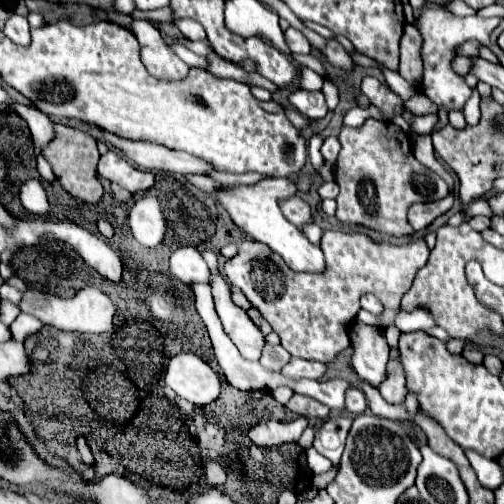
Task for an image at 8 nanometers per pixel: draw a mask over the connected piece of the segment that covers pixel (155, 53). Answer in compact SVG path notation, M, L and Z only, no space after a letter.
M134 20L134 36L140 42L140 56L146 70L156 78L182 80L188 74L188 64L184 64L174 50L162 40L160 32L146 20Z

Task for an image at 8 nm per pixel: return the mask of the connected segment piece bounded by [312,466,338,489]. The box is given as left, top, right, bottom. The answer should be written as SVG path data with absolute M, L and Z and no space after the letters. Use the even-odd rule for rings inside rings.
M332 466L328 472L324 472L324 476L322 476L322 474L313 476L312 484L317 489L326 488L326 484L328 484L336 474L338 474L338 466Z

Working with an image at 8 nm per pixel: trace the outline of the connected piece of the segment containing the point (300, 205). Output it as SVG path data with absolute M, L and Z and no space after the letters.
M292 196L290 200L280 202L280 206L282 206L282 212L286 214L286 218L288 218L294 226L298 226L300 230L302 230L306 224L314 222L310 204L304 202L300 196Z

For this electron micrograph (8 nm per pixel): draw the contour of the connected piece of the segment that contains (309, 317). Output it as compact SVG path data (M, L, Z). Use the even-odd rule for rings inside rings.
M354 234L354 258L344 262L344 280L324 280L326 276L290 272L282 256L274 254L266 244L244 242L238 246L238 254L226 260L224 272L232 286L242 290L250 304L260 310L262 318L280 336L280 344L292 356L298 356L292 357L282 368L282 374L294 379L316 380L326 372L320 362L330 362L340 350L348 348L350 340L344 326L356 318L360 296L372 292L386 308L396 310L400 298L410 290L416 272L426 264L428 254L430 250L424 238L388 244L384 240L374 240L368 234Z

